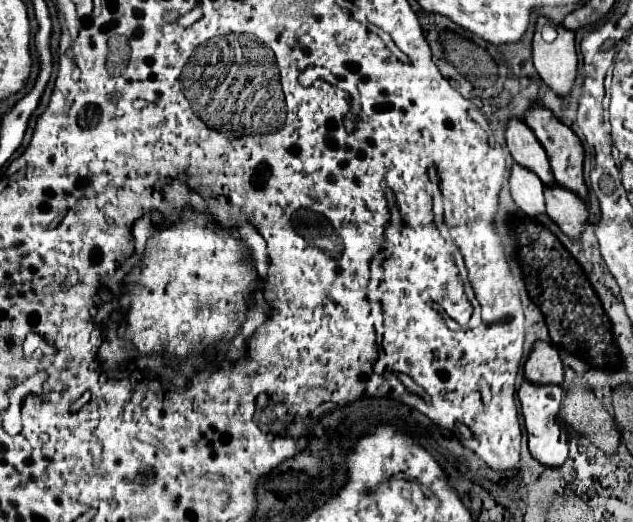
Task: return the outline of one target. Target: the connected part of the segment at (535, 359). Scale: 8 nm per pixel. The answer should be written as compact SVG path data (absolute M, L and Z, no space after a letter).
M536 343L524 365L526 381L538 385L562 385L564 369L558 351L548 343Z

